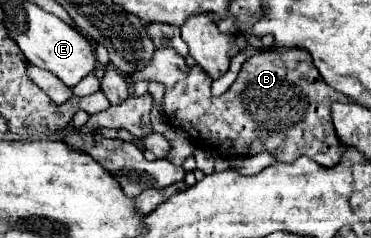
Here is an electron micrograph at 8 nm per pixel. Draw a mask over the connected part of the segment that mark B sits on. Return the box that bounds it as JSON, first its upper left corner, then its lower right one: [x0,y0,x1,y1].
[132,48,348,166]

